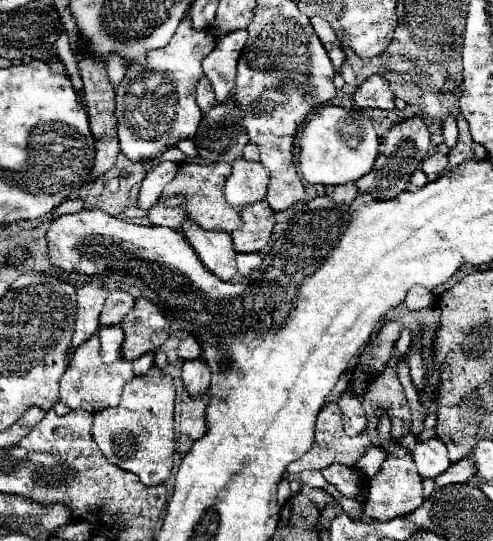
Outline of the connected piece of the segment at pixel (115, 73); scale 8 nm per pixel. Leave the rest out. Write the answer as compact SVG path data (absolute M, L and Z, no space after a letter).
M112 52L106 60L106 68L108 68L108 78L112 80L112 84L118 86L126 74L126 62L122 58L118 58L116 52Z

